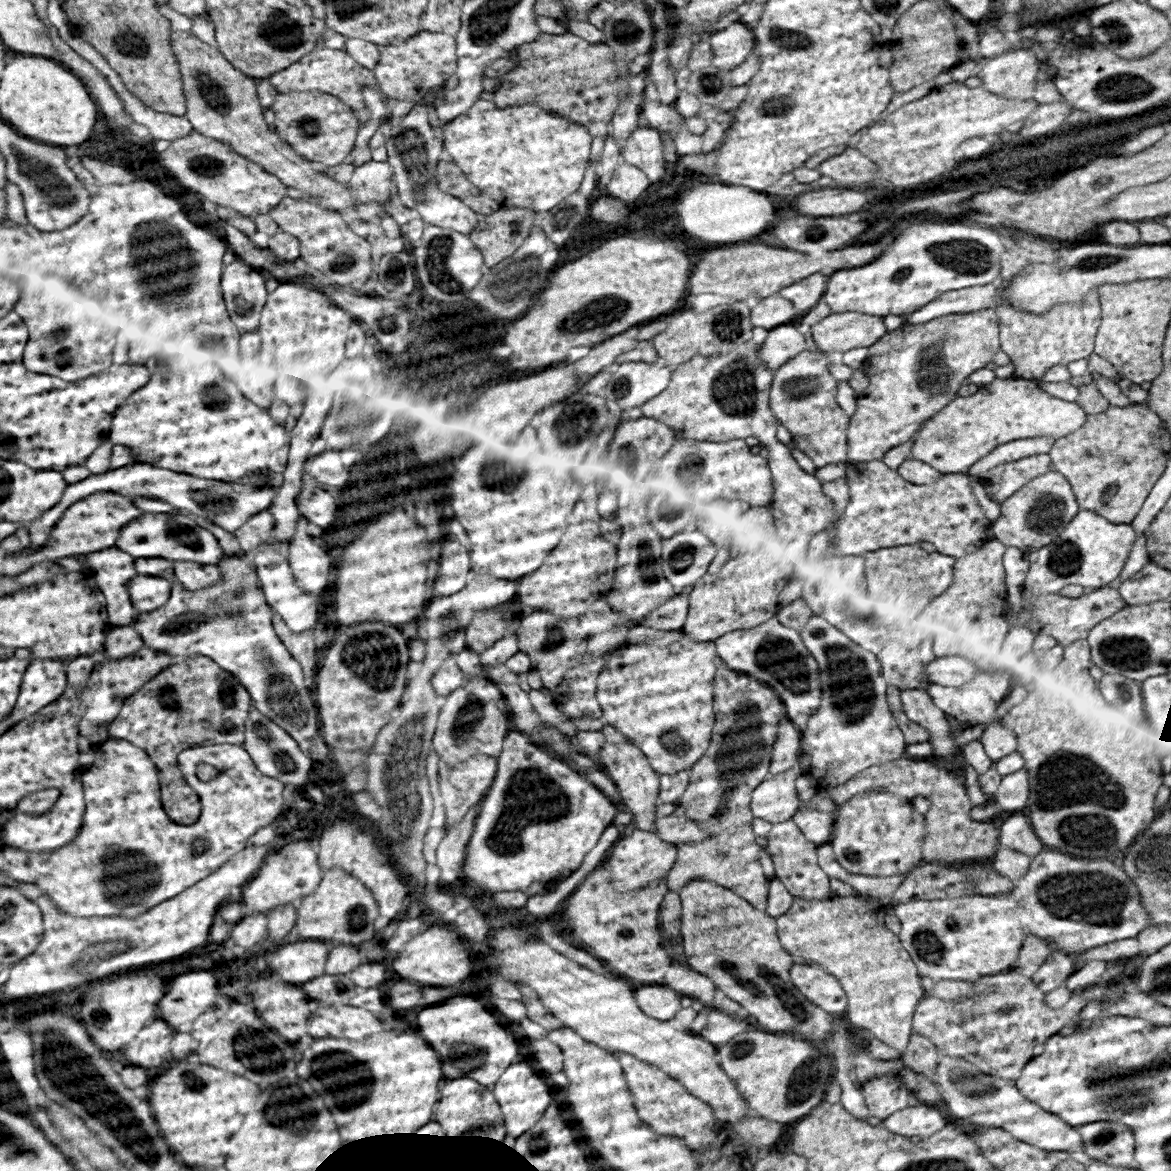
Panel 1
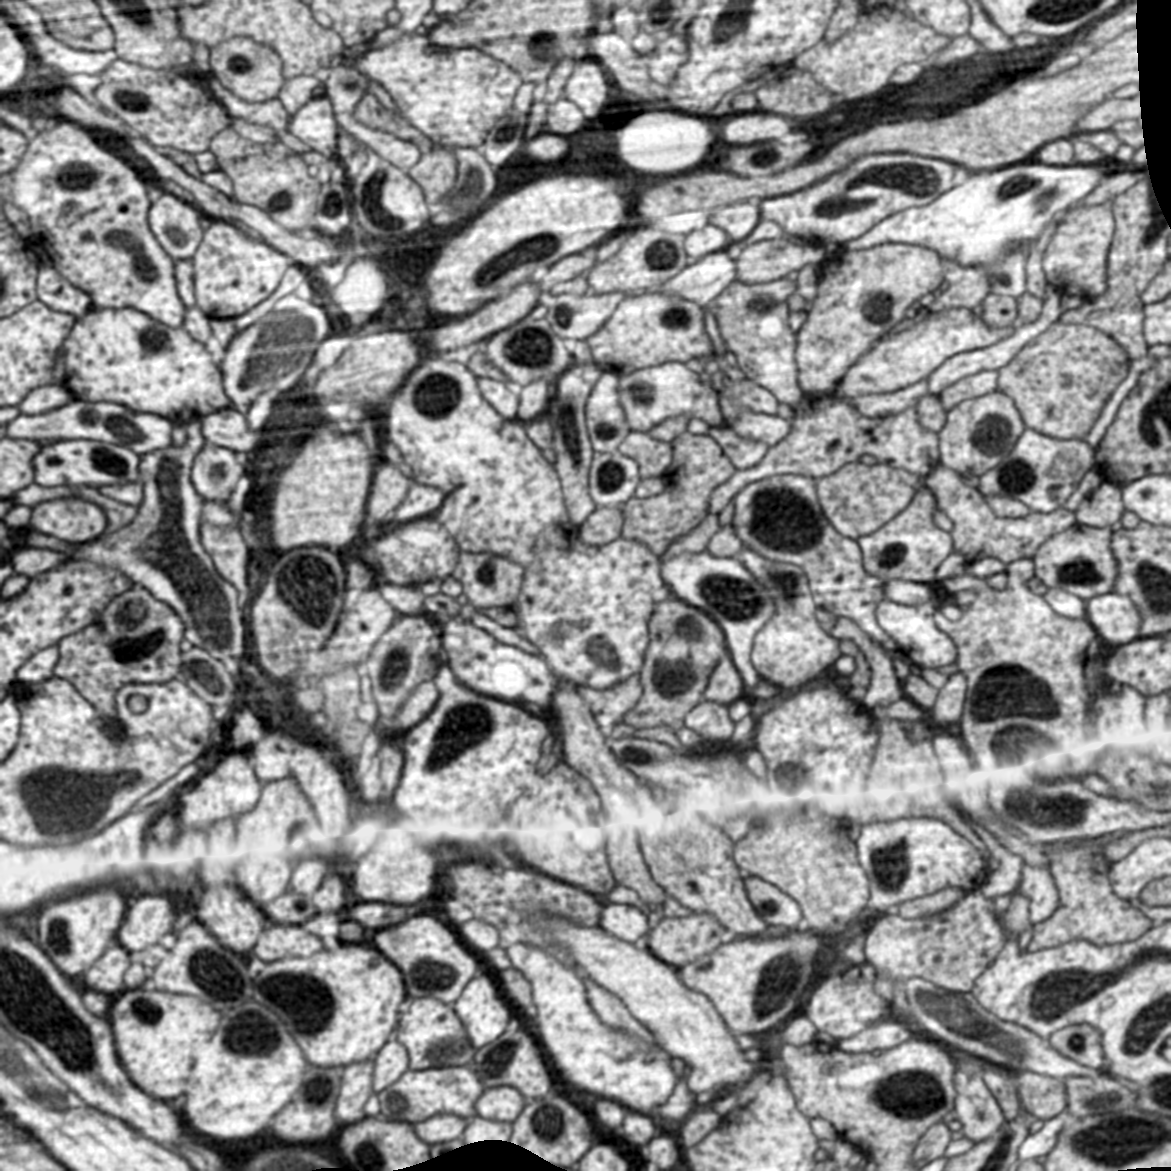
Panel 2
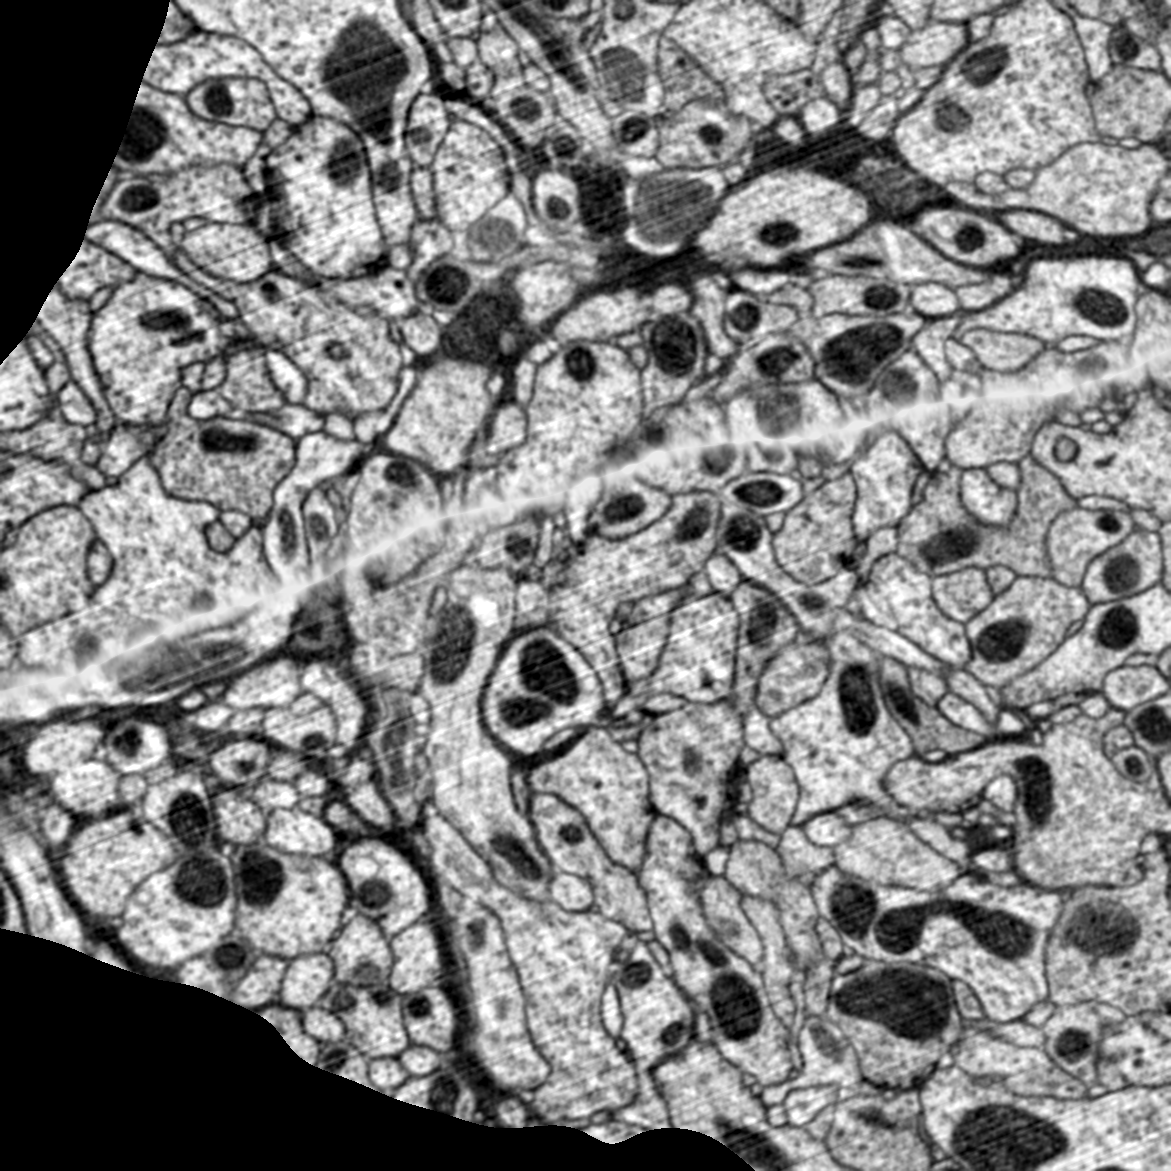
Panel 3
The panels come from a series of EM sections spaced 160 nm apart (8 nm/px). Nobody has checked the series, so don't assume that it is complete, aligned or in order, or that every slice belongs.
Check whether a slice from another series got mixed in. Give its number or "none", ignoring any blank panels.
none

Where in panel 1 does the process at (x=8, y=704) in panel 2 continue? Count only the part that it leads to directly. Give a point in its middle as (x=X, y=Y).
(x=63, y=825)

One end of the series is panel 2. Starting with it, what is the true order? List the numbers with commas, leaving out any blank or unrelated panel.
2, 1, 3

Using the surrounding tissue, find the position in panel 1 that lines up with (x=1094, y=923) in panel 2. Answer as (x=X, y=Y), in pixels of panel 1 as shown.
(x=1141, y=1013)

